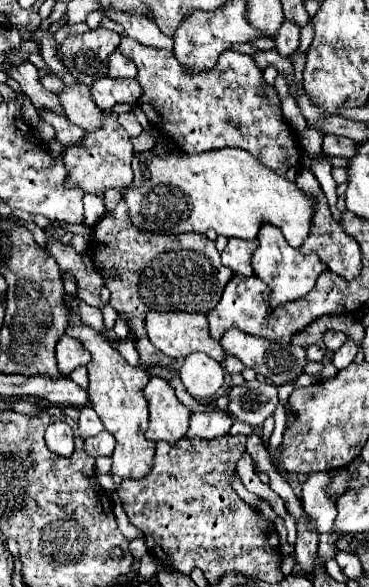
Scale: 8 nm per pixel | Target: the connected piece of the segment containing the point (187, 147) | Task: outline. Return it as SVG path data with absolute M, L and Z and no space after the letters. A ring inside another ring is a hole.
M125 35L121 37L119 51L137 65L139 73L135 79L143 87L143 95L139 97L137 105L147 115L149 123L157 131L161 131L165 137L169 137L169 141L175 143L177 149L185 153L201 153L201 151L219 149L219 147L239 147L249 151L253 157L259 159L261 165L273 169L277 175L289 181L295 181L297 173L303 169L303 159L301 159L303 151L297 145L297 137L291 125L285 121L281 113L281 101L275 87L265 83L263 71L257 67L251 55L245 55L239 51L227 51L219 57L213 69L191 73L175 59L173 51L155 49Z

